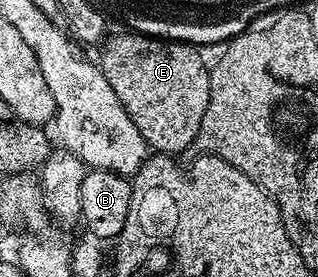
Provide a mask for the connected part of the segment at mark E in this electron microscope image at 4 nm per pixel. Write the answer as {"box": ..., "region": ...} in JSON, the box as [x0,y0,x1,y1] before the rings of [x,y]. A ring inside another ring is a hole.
{"box":[96,29,210,157],"region":[[[123,29],[119,35],[111,34],[109,38],[101,44],[102,52],[96,56],[96,63],[104,77],[107,78],[108,84],[112,85],[112,90],[116,93],[116,97],[120,97],[120,105],[124,105],[124,109],[128,113],[128,117],[132,117],[132,123],[136,125],[136,129],[140,129],[140,133],[144,137],[147,148],[153,149],[155,152],[171,157],[181,156],[181,151],[186,151],[195,146],[200,133],[200,121],[204,121],[204,109],[208,109],[208,93],[210,92],[210,67],[208,63],[202,60],[203,53],[197,46],[193,46],[184,42],[167,41],[161,38],[154,38],[150,35],[142,35],[131,29]]]}

